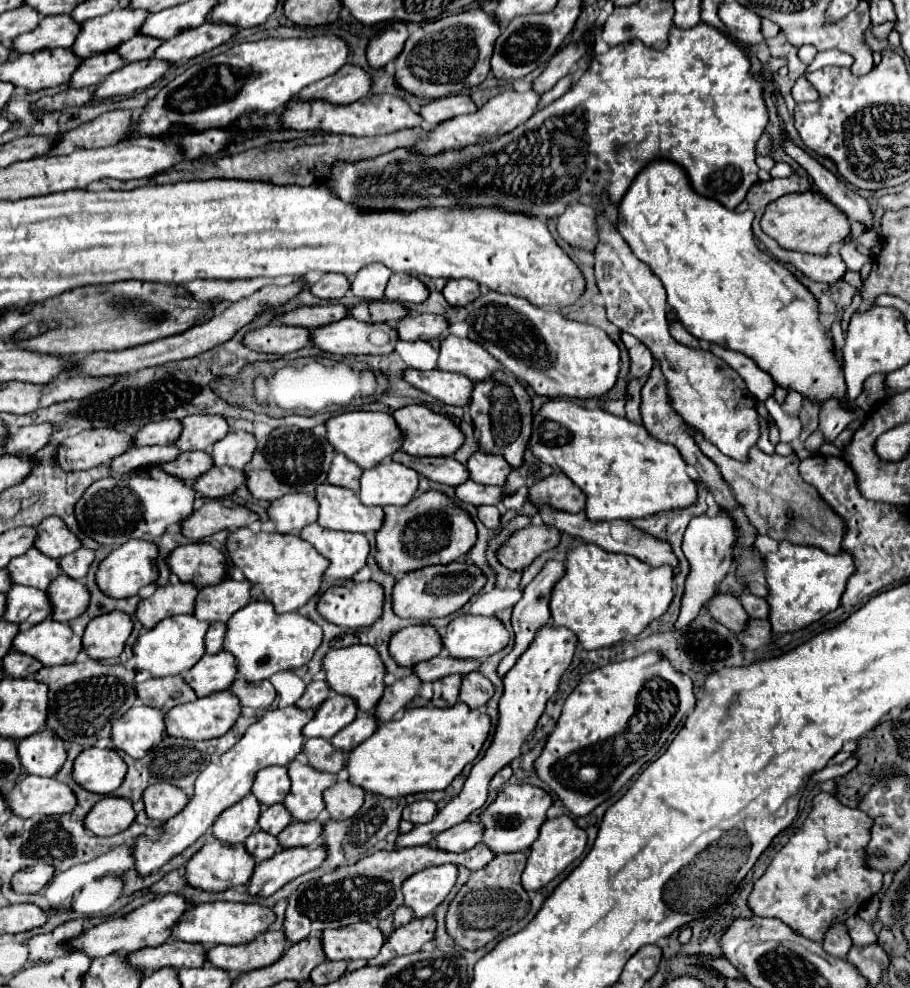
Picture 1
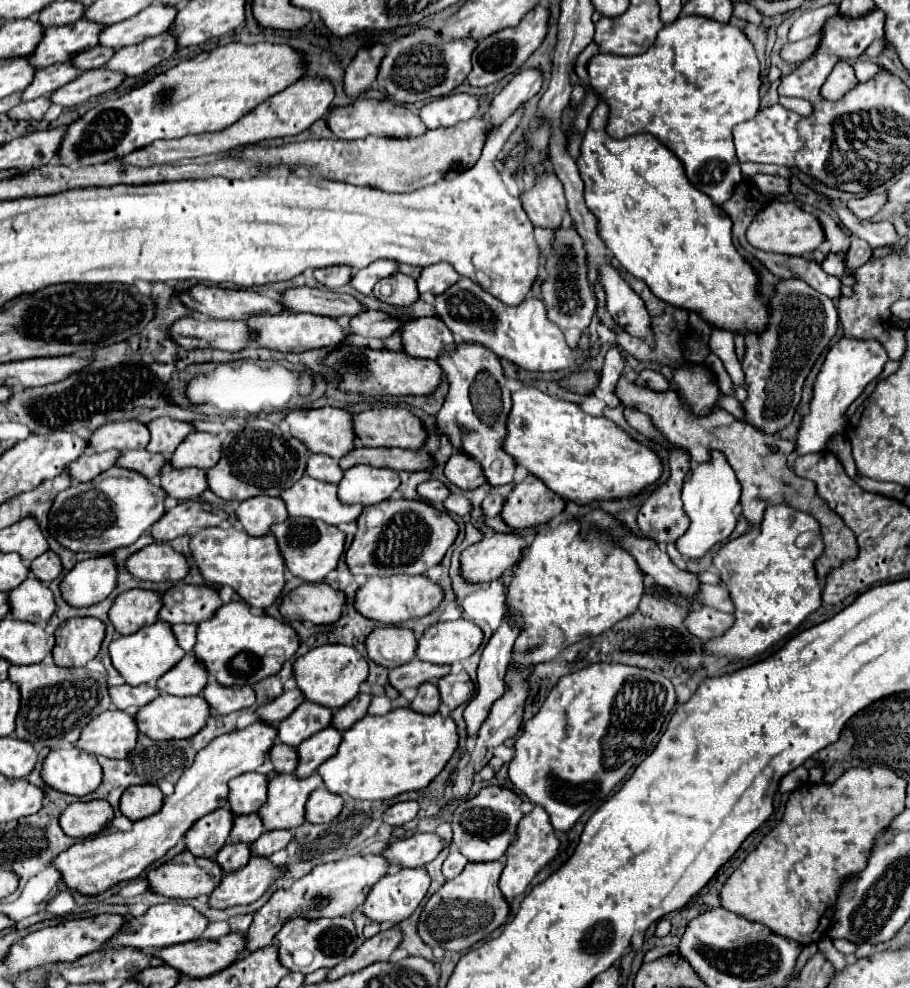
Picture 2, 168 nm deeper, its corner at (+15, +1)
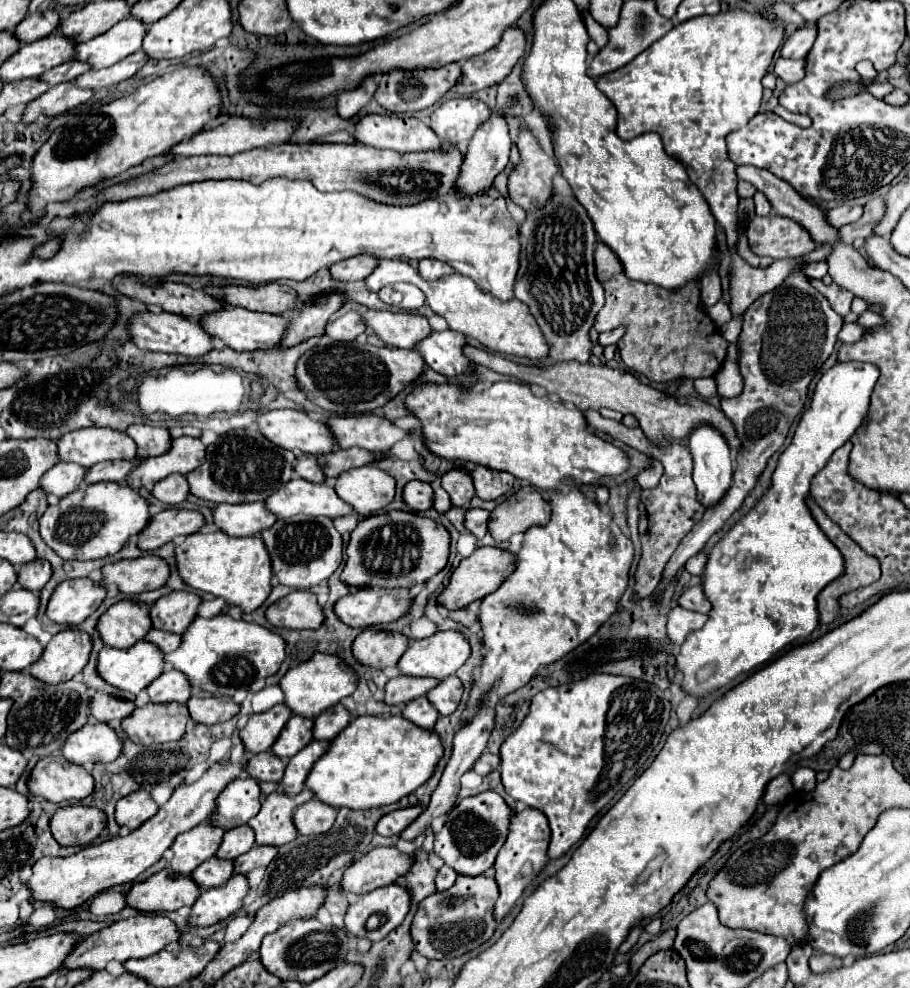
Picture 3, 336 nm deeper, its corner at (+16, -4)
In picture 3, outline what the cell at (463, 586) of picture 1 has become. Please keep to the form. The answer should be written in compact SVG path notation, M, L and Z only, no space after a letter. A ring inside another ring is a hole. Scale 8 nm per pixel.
M362 587L348 593L334 605L338 619L350 627L370 627L400 619L412 607L412 599L406 589Z

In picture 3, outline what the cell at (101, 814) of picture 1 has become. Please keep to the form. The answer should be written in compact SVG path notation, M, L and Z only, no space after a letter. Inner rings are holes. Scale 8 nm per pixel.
M86 805L60 807L50 819L50 831L54 839L68 845L90 845L106 827L104 811Z

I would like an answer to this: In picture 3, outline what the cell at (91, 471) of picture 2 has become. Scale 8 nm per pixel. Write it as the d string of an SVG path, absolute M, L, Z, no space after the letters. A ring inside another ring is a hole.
M56 463L42 475L40 489L46 495L54 495L60 499L80 487L80 483L84 481L84 471L86 469L76 467L76 463Z

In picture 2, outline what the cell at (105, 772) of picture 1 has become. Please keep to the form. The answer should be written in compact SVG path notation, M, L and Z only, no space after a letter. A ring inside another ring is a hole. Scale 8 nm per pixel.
M53 750L41 770L47 786L73 796L87 796L101 784L101 766L97 758L85 750Z

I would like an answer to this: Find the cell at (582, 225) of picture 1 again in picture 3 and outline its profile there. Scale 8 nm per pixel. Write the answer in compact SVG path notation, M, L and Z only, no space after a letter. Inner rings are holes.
M520 129L516 147L520 153L520 165L516 165L508 177L510 197L516 205L520 205L526 211L532 209L532 205L542 207L544 199L548 199L548 195L552 195L552 177L558 173L558 165L556 165L554 157L550 157L542 151L540 143L536 141L536 137L528 129Z

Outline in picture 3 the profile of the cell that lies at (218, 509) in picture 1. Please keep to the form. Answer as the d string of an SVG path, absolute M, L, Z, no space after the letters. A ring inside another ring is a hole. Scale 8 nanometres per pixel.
M170 507L150 517L148 527L138 535L138 547L142 551L152 551L170 543L176 537L186 537L196 533L204 525L204 517L198 511Z

